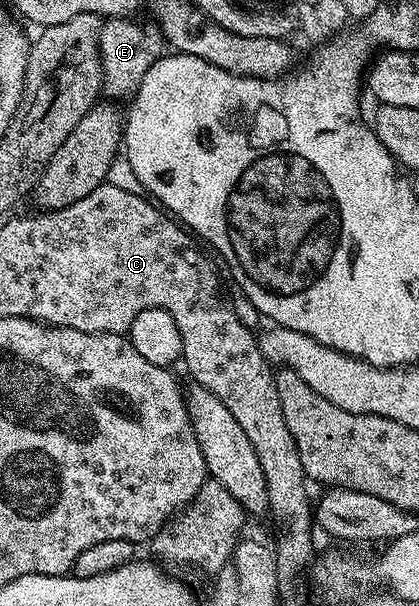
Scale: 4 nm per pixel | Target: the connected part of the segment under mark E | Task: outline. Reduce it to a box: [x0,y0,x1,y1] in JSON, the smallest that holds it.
[98,17,166,100]

